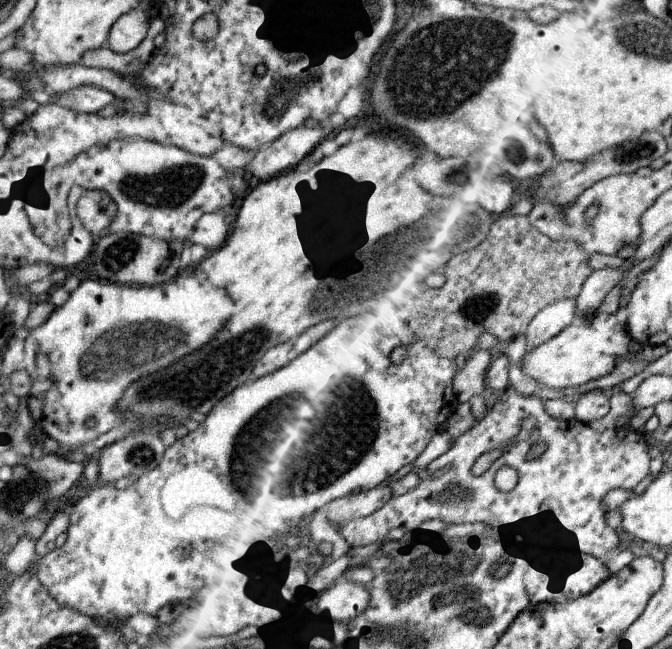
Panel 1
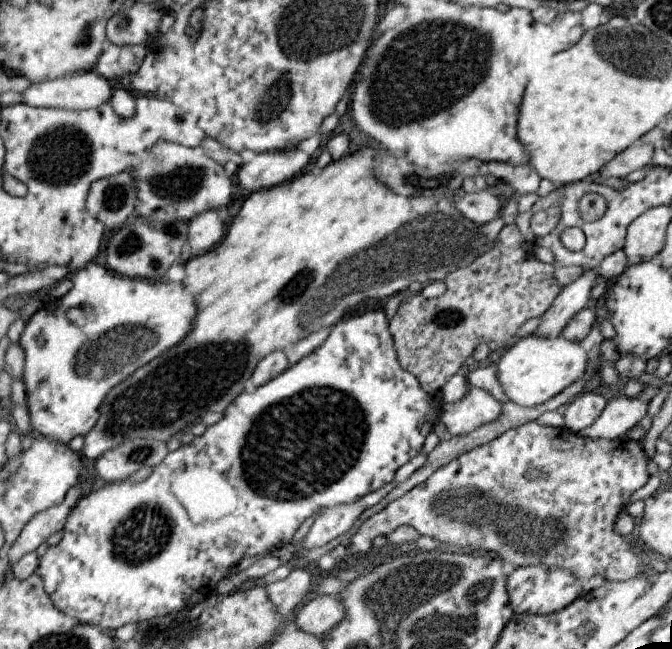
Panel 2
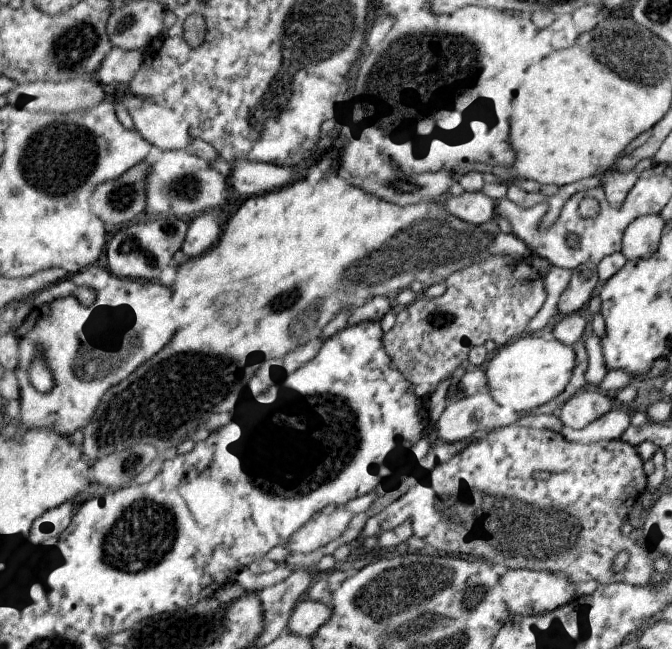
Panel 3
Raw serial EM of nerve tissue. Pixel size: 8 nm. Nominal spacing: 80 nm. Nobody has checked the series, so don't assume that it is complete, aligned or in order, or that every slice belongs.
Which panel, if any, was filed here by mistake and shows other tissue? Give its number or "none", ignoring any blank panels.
none

